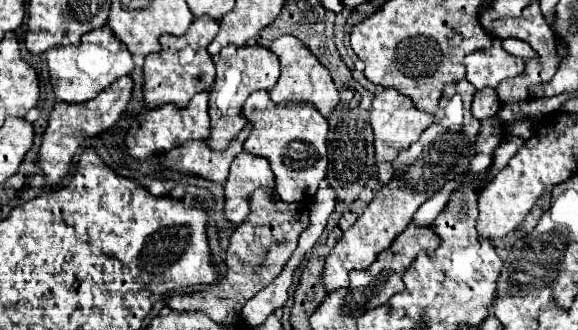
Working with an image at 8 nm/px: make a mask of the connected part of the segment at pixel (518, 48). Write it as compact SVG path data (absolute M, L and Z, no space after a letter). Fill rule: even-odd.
M503 39L503 49L515 57L521 57L521 59L531 59L535 57L535 51L531 49L529 43L521 41L521 39Z

